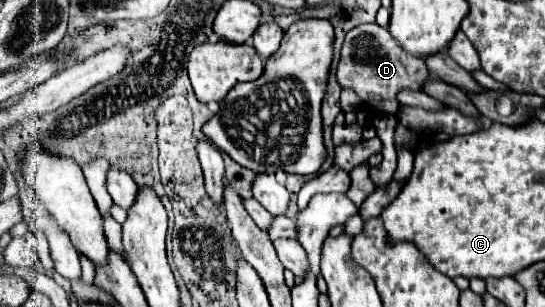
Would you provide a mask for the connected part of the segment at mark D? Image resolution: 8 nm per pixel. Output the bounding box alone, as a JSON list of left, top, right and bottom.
[338,23,430,109]

